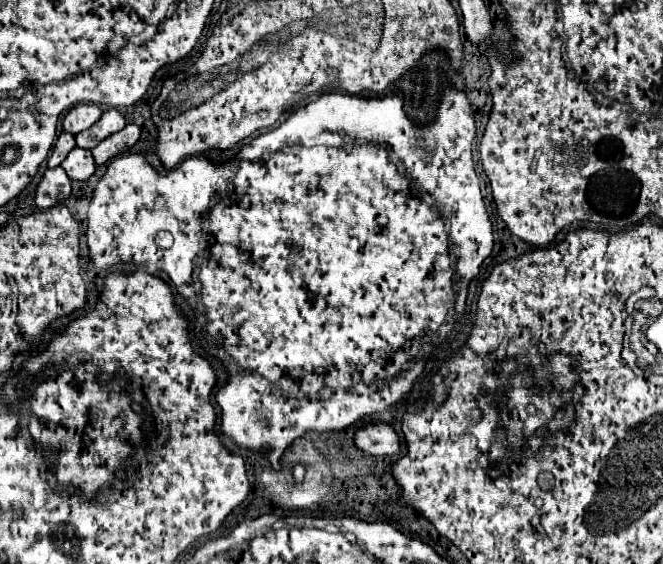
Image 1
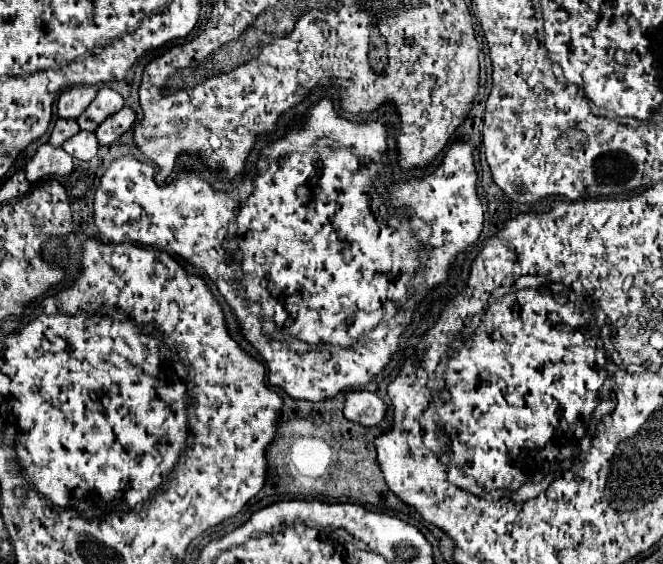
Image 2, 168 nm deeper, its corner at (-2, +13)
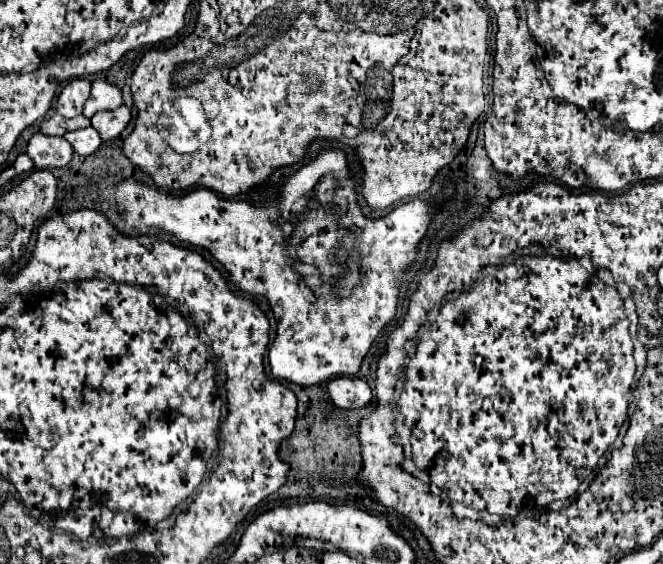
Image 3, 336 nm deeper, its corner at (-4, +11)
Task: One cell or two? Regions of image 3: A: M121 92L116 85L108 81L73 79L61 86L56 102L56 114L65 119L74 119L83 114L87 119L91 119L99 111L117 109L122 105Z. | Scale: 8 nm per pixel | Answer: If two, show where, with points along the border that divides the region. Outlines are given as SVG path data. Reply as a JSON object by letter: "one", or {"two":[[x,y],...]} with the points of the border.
{"A":{"two":[[92,82],[87,98],[82,113]]}}

